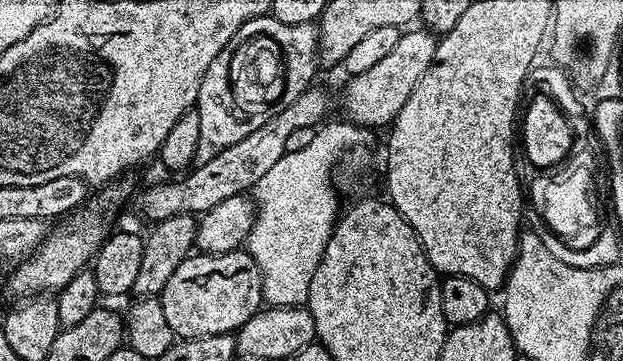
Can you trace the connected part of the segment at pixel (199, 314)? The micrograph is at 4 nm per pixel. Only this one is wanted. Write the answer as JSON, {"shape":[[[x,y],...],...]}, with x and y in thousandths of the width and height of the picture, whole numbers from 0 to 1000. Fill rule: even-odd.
{"shape":[[[395,693],[343,704],[342,709],[332,704],[300,709],[292,726],[292,737],[286,737],[286,748],[279,748],[279,762],[274,765],[273,781],[266,781],[255,823],[273,914],[283,934],[297,942],[337,925],[377,922],[409,864],[417,861],[424,828],[417,751],[408,715]]]}

